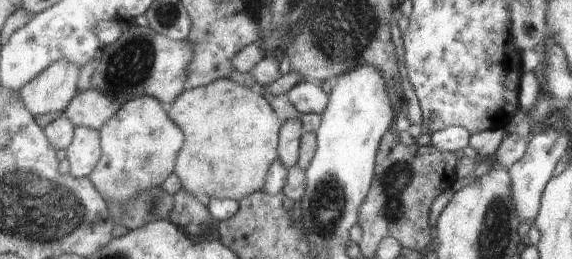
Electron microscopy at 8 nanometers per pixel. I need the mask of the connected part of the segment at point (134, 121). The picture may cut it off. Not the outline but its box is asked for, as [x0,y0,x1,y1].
[91,95,184,209]

